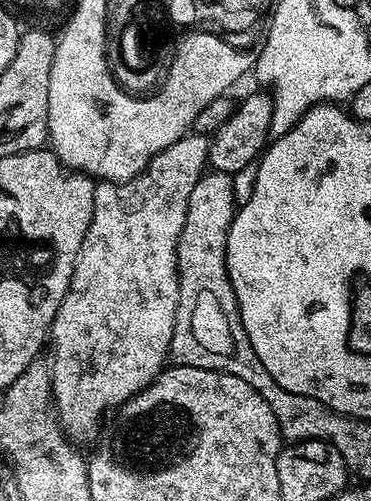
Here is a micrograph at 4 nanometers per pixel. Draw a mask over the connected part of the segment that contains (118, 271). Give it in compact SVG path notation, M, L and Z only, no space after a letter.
M189 132L185 137L182 137L176 143L166 146L164 151L160 151L154 156L150 162L144 167L144 171L140 175L136 175L132 179L127 181L98 181L94 186L94 206L92 207L92 223L88 223L88 231L84 235L84 243L80 247L80 255L76 259L76 267L72 271L72 283L70 284L70 290L68 295L64 295L64 303L60 303L60 311L56 311L56 319L54 325L50 329L50 335L48 338L49 344L54 344L54 361L49 362L50 367L50 378L54 384L54 407L56 410L56 416L58 418L59 425L62 426L63 433L70 438L71 442L79 443L78 441L90 441L99 436L100 430L103 428L102 416L106 412L117 410L119 405L123 405L125 401L130 401L141 389L147 389L148 386L154 382L155 377L162 372L164 366L167 364L168 358L170 357L170 344L172 343L172 335L174 334L174 328L176 327L176 311L178 310L178 240L180 239L180 231L184 227L184 219L188 215L188 199L192 195L192 187L196 187L198 180L204 176L204 170L207 168L210 160L210 137L205 133Z

